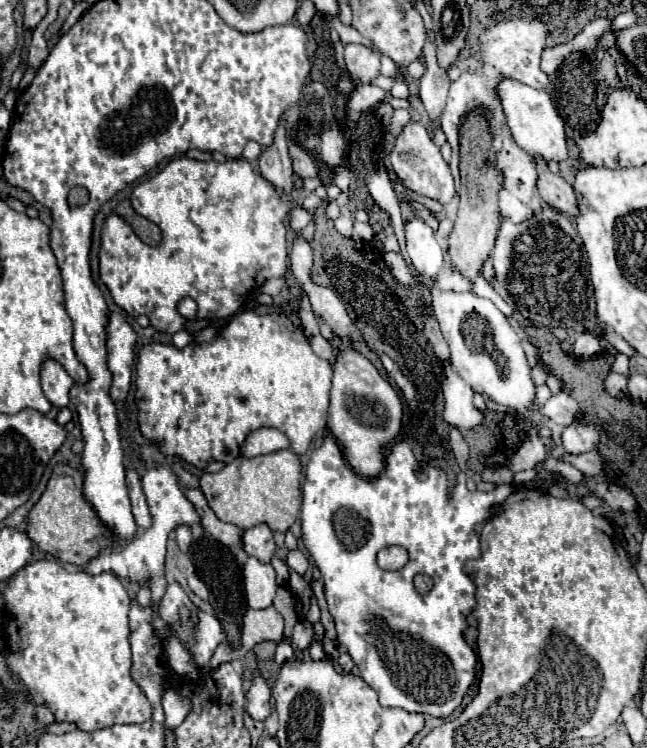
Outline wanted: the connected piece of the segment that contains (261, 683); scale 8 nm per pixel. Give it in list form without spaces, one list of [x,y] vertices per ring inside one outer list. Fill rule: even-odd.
[[[255,676],[247,692],[247,712],[253,720],[265,720],[271,714],[271,690],[261,676]]]

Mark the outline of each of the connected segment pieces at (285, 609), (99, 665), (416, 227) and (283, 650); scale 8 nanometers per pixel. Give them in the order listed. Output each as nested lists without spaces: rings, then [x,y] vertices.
[[[281,586],[277,596],[275,596],[275,602],[273,606],[283,614],[285,618],[285,636],[289,638],[291,636],[291,630],[295,626],[295,622],[299,620],[297,612],[295,612],[295,598],[293,598],[293,592],[287,588],[287,586]]]
[[[37,560],[37,562],[29,562],[27,566],[23,566],[17,574],[11,576],[11,580],[7,582],[7,586],[1,590],[1,598],[3,598],[3,612],[7,614],[7,622],[3,624],[7,642],[9,642],[9,654],[7,654],[7,668],[9,672],[15,674],[15,678],[25,686],[25,698],[27,702],[35,704],[35,706],[49,706],[49,710],[55,716],[55,722],[73,722],[77,724],[79,730],[85,732],[95,732],[107,726],[115,726],[115,724],[143,724],[145,720],[151,718],[153,708],[145,696],[145,692],[133,682],[131,678],[131,644],[129,644],[129,596],[123,588],[123,584],[119,582],[119,578],[113,572],[101,572],[97,576],[91,576],[83,570],[75,570],[75,568],[65,568],[59,560]]]
[[[413,218],[411,222],[405,224],[405,236],[407,236],[407,252],[417,272],[435,280],[443,268],[445,254],[431,226],[427,226],[419,218]]]
[[[281,640],[281,642],[277,644],[275,662],[277,662],[277,664],[285,664],[285,662],[287,662],[287,660],[291,660],[291,658],[295,658],[295,652],[293,652],[291,642],[289,642],[289,640]]]

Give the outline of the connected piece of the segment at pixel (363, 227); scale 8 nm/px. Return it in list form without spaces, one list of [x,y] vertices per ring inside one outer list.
[[[355,219],[354,231],[352,232],[351,238],[356,243],[369,243],[374,238],[374,232],[369,223],[359,222]]]

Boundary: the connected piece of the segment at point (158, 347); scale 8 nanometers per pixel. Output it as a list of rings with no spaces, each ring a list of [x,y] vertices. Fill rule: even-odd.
[[[245,310],[245,312],[239,312],[231,318],[231,322],[227,324],[227,328],[223,328],[219,332],[219,336],[211,342],[211,344],[201,344],[201,346],[195,346],[195,344],[189,344],[185,346],[183,350],[177,350],[175,346],[167,344],[149,344],[145,348],[141,348],[139,352],[139,360],[137,360],[137,408],[139,408],[139,428],[143,432],[145,438],[153,438],[161,452],[165,456],[179,456],[191,464],[195,464],[197,468],[205,468],[209,460],[221,460],[221,462],[231,462],[239,456],[239,444],[245,440],[247,432],[251,430],[257,430],[261,426],[273,426],[273,428],[279,428],[281,432],[287,434],[289,442],[291,442],[291,448],[295,454],[305,454],[313,436],[319,432],[319,430],[325,430],[325,424],[327,424],[327,406],[329,406],[329,390],[331,390],[331,376],[333,376],[333,370],[331,370],[331,364],[327,360],[321,360],[313,350],[311,350],[311,344],[307,340],[307,336],[303,334],[301,328],[297,328],[285,314],[265,314],[265,316],[259,316],[257,312],[253,310]]]

